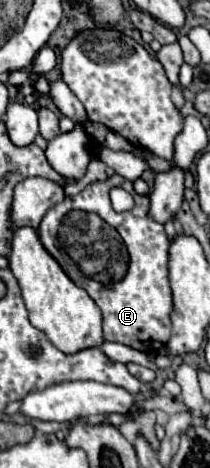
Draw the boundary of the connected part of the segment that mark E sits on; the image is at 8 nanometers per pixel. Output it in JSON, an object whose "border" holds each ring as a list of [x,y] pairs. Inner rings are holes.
{"border":[[[113,174],[109,180],[105,182],[91,182],[89,186],[85,186],[79,194],[65,198],[65,202],[53,206],[43,222],[39,224],[39,234],[43,238],[43,246],[47,246],[49,254],[65,268],[66,274],[79,287],[85,288],[87,294],[95,300],[95,304],[101,308],[103,312],[103,334],[105,340],[109,342],[121,342],[125,346],[131,346],[135,350],[145,350],[147,354],[157,352],[159,348],[163,348],[169,342],[171,336],[171,320],[169,314],[173,310],[173,302],[171,302],[171,290],[169,290],[169,278],[167,278],[167,234],[163,224],[159,224],[157,220],[153,220],[149,216],[149,196],[137,194],[133,188],[131,180],[125,180],[119,174]],[[113,186],[121,186],[125,188],[133,198],[135,198],[135,206],[127,212],[115,212],[111,208],[109,202],[109,190]],[[69,210],[87,210],[87,212],[95,212],[99,214],[107,224],[111,224],[119,236],[123,238],[127,250],[129,250],[129,268],[127,274],[119,280],[113,282],[109,286],[85,276],[79,270],[79,266],[69,258],[67,252],[63,252],[57,246],[57,238],[59,238],[59,226],[63,216]]]}

